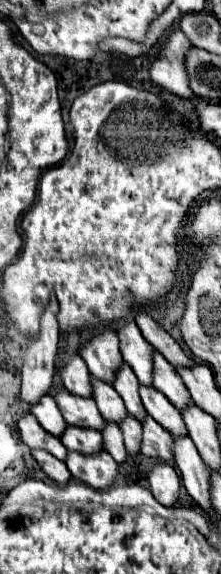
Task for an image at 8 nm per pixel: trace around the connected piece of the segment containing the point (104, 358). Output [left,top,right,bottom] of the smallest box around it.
[79,329,121,383]

